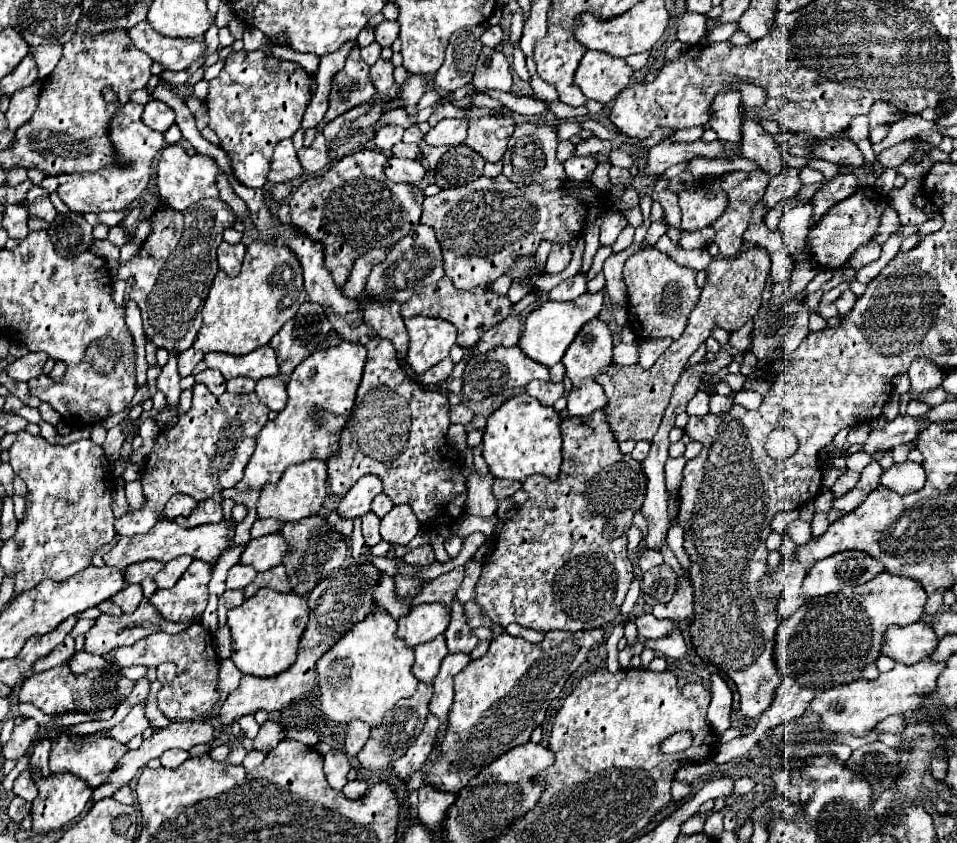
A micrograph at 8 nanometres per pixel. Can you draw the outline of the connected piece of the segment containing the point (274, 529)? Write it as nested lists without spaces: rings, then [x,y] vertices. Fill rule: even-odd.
[[[256,519],[252,529],[250,529],[250,537],[262,537],[266,533],[278,533],[282,521],[276,521],[276,519]]]

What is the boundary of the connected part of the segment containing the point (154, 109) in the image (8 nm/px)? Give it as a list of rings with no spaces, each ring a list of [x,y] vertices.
[[[150,99],[150,101],[144,105],[142,121],[144,121],[148,127],[166,133],[166,129],[174,123],[174,111],[172,111],[170,107],[166,107],[166,103],[162,103],[162,101],[158,101],[158,99]]]

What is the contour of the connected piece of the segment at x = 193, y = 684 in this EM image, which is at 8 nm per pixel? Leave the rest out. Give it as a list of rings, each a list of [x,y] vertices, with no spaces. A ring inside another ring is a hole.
[[[194,623],[176,635],[158,631],[154,635],[148,635],[146,639],[140,639],[138,643],[134,643],[130,647],[116,647],[114,651],[110,651],[110,657],[120,667],[157,666],[159,662],[167,661],[176,663],[176,667],[178,667],[176,679],[168,687],[160,689],[158,709],[166,709],[166,717],[170,717],[170,719],[178,717],[178,721],[190,721],[190,719],[204,717],[214,707],[214,703],[220,699],[220,695],[216,691],[218,655],[212,645],[214,645],[212,635],[200,623]]]

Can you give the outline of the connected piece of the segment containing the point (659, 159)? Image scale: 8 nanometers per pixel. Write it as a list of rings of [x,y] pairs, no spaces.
[[[694,141],[694,143],[660,143],[652,149],[648,149],[648,159],[646,165],[642,167],[644,175],[660,175],[664,173],[668,167],[678,165],[682,161],[690,161],[692,157],[724,157],[720,141],[712,141],[712,143],[702,143],[702,141]]]

